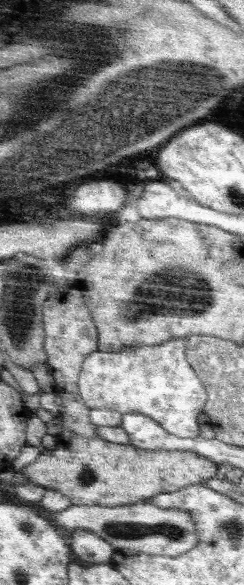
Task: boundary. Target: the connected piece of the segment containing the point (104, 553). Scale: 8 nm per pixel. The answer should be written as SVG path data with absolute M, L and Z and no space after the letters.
M82 528L70 535L70 544L79 562L85 565L108 563L117 552L109 541L90 532L88 528Z

